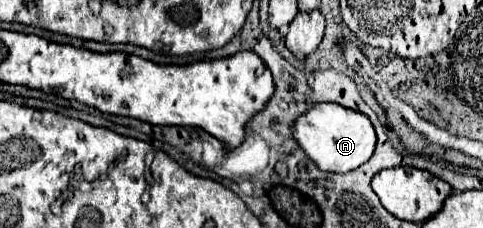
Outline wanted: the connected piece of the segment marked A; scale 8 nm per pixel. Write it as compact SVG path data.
M334 102L314 104L310 110L300 114L292 124L292 136L320 170L342 174L368 162L376 144L376 132L370 120L362 112L344 108Z

